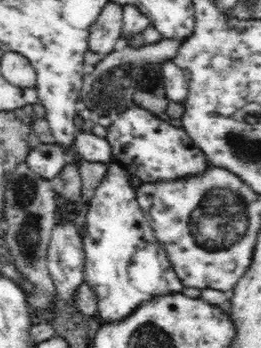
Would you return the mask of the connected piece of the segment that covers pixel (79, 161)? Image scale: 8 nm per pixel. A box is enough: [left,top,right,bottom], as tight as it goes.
[62,148,111,203]

